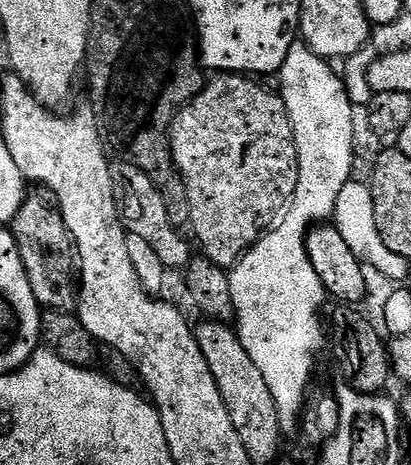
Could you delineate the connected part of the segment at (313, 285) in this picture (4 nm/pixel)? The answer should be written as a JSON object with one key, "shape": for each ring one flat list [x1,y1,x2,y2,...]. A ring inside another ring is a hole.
{"shape":[[297,39,293,47,289,47,289,55,279,68,277,80,291,120,295,146,299,152,297,187,285,215,280,216,273,227,266,230,265,239,260,240,258,246,249,250,230,270,231,294,235,308,234,328,245,351,249,351,249,359,253,359,253,363,257,363,257,368,261,370,265,387,273,391,279,426,287,435,291,435,294,429,296,432,305,409,305,398,301,396,301,391,309,391,305,379,313,379,309,365,303,365,303,357,315,356,311,353,313,349,303,349,303,339,325,339,324,326,319,326,319,308,323,305,323,299,325,300,325,292,306,251,308,230,334,218,338,195,347,181,352,180,351,168,355,165,354,117,357,109,351,104,345,91,342,76,337,72,336,66,334,69,331,65,334,64,328,58,319,57,308,45,303,44,302,40]]}

